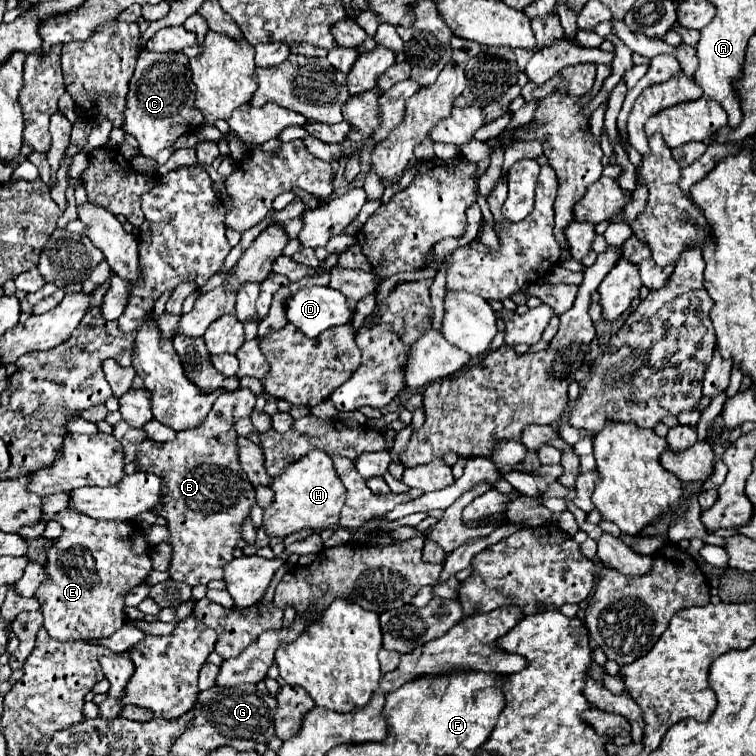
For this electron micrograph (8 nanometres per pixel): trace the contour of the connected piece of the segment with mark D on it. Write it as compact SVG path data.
M326 286L300 288L284 302L288 324L296 326L304 336L316 338L328 328L346 324L352 320L346 298Z

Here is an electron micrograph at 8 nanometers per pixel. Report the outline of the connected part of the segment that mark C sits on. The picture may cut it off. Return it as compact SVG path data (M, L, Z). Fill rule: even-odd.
M150 52L138 54L136 70L130 78L130 90L126 94L126 122L124 132L138 140L138 150L152 158L166 146L174 144L182 134L194 132L204 124L204 114L194 106L196 86L188 58L182 52Z

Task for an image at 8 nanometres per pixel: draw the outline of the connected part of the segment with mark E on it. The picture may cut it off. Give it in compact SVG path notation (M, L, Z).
M74 510L56 514L64 532L48 548L46 580L36 590L42 606L44 628L54 640L94 640L106 638L124 624L124 598L150 572L150 546L132 522L94 520Z

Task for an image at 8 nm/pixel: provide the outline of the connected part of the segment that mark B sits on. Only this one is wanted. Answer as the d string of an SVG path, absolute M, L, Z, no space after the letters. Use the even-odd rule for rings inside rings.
M246 388L220 394L200 426L196 426L194 430L176 432L174 442L144 440L136 450L136 458L134 458L136 470L156 474L162 478L162 482L166 482L166 498L162 498L162 502L154 506L152 512L156 516L166 518L166 528L170 532L168 544L172 546L172 560L170 560L168 574L172 580L186 582L190 586L208 584L210 580L222 580L224 564L228 564L234 558L232 552L240 538L240 526L244 518L248 518L250 508L256 504L254 486L250 484L250 480L246 478L238 462L238 454L236 454L238 436L234 430L234 422L242 416L250 416L254 404L256 404L256 398Z

